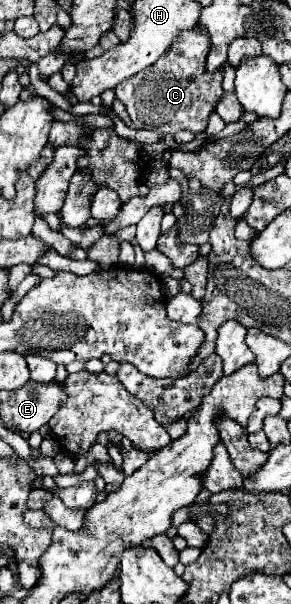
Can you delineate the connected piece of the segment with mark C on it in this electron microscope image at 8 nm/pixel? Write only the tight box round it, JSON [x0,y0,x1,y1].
[114,23,224,135]

